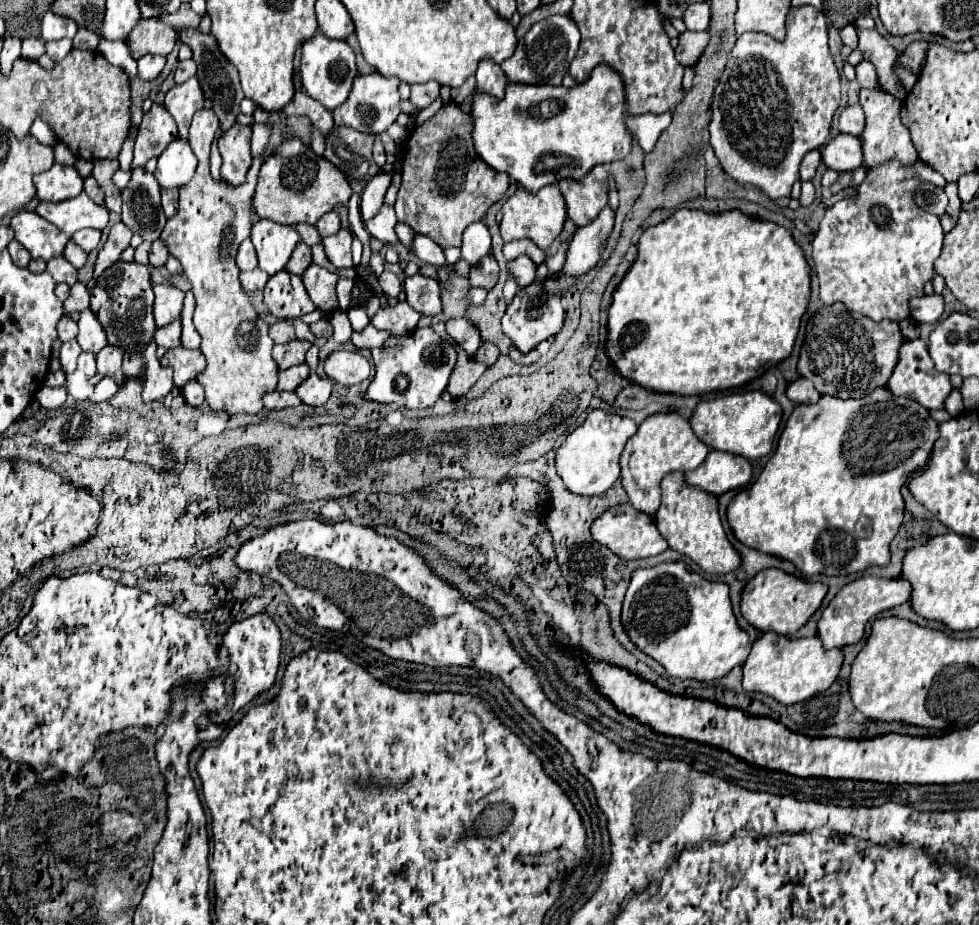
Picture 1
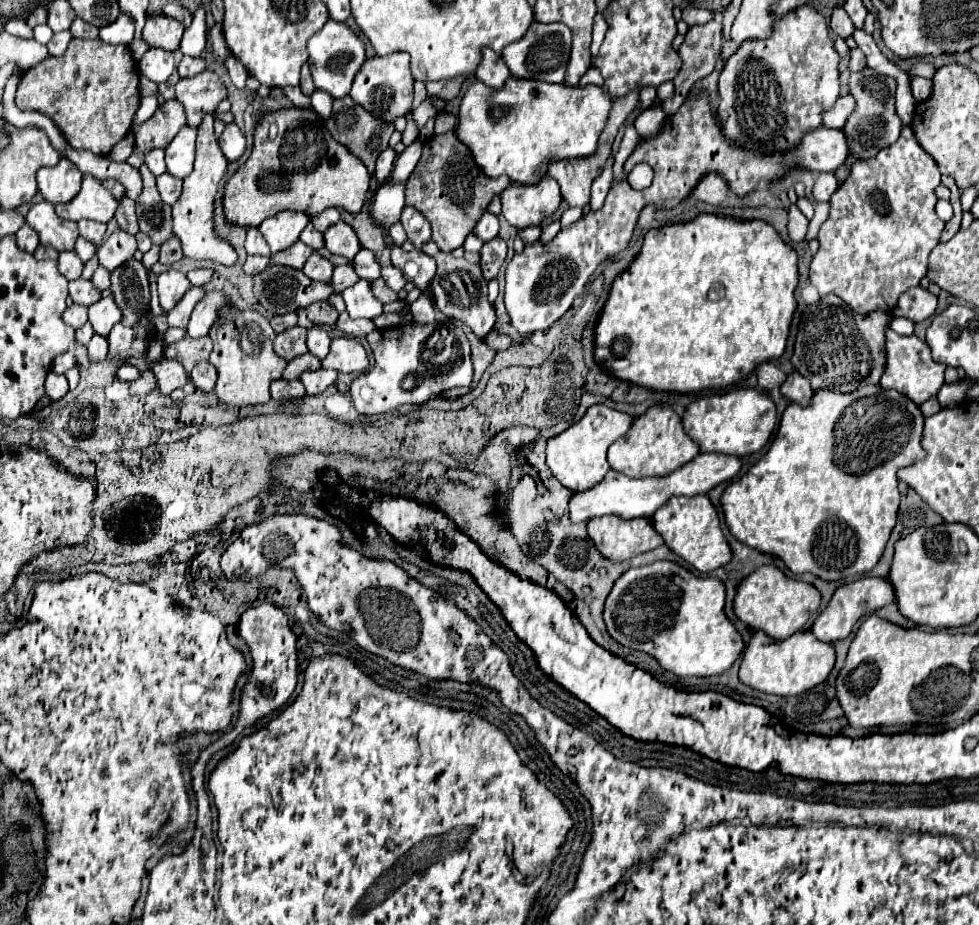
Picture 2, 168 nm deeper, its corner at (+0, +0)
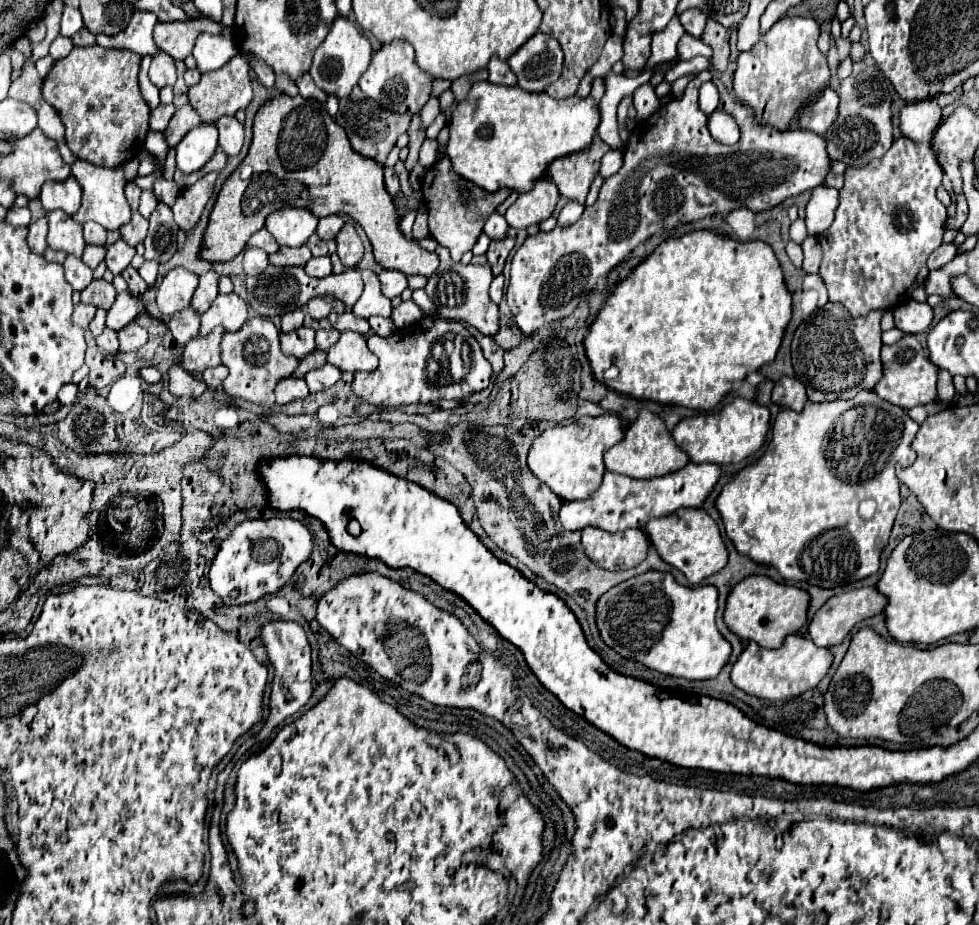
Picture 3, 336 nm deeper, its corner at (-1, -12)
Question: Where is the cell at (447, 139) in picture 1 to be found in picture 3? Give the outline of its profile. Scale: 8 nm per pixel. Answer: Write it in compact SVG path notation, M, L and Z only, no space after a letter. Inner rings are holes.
M444 157L436 167L430 167L424 181L422 181L422 193L424 203L428 209L428 223L430 223L430 235L442 245L448 247L454 261L460 261L460 257L474 247L478 241L478 235L482 233L484 221L496 211L496 207L510 195L508 187L498 189L496 193L488 193L474 183L460 179L450 165L450 159Z

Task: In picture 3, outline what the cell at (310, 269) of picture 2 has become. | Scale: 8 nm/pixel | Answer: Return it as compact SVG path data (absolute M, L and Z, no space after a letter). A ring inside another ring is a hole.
M312 257L304 265L304 269L310 277L326 277L332 273L332 263L330 263L330 257Z

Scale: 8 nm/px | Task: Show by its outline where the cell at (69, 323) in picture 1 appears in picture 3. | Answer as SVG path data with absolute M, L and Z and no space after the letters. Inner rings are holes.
M78 303L76 307L74 307L74 323L78 323L80 327L88 327L88 323L92 321L92 317L94 317L94 313L96 313L96 307L94 305L88 305L88 303Z

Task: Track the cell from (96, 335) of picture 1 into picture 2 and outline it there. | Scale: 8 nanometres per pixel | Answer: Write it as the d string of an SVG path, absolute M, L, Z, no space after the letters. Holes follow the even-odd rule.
M109 291L93 305L89 305L89 323L97 335L107 337L109 331L121 321L121 309L113 303Z

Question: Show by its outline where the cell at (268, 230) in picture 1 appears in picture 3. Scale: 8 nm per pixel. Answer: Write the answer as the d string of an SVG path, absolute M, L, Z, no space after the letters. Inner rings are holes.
M284 205L266 217L266 229L280 245L298 247L316 231L318 219L306 207Z

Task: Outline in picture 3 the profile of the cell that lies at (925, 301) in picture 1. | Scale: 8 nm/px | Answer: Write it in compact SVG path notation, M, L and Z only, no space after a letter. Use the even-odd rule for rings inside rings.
M908 299L894 309L894 321L896 327L904 333L922 333L932 323L932 307L928 303Z

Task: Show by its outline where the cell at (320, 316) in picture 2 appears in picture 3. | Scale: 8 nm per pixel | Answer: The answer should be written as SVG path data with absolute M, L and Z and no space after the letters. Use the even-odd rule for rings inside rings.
M318 295L318 297L312 297L306 305L306 311L314 317L314 319L326 319L332 311L336 311L338 315L346 311L346 305L336 299L334 295Z

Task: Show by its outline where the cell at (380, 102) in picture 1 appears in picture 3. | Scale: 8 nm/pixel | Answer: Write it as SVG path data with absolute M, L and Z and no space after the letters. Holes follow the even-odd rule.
M408 41L384 43L372 55L370 67L360 77L360 87L366 97L370 97L370 99L386 105L390 111L398 111L398 113L406 113L410 109L412 109L412 113L420 111L432 95L432 83L434 83L434 77L416 65L414 49Z

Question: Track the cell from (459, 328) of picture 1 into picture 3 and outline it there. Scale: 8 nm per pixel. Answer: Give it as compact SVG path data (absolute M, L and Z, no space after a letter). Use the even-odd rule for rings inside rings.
M436 247L436 253L440 257L438 269L428 277L426 293L436 305L436 313L444 319L454 319L454 321L464 321L468 325L478 327L484 335L496 335L498 331L498 305L490 301L488 297L488 287L492 281L492 271L490 265L462 265L454 263L450 259L450 253L446 247Z

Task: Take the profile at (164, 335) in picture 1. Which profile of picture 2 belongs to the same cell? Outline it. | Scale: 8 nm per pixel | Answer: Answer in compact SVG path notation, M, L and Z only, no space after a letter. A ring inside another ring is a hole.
M191 287L183 295L181 303L177 303L177 307L167 313L167 325L169 325L169 329L185 329L187 327L189 315L191 315L193 307L197 305L197 301L201 299L201 295L205 295L203 287Z

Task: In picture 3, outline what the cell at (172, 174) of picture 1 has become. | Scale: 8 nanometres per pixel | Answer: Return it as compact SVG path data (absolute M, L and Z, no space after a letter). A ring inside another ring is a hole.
M202 123L190 133L176 147L176 163L184 173L204 167L218 146L218 129L214 123Z

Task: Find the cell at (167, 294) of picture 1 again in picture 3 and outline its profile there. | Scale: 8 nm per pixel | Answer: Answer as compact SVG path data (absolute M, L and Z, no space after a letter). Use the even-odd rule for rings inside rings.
M174 267L168 271L158 285L156 293L156 303L160 307L160 313L164 319L170 319L174 313L186 309L192 301L192 295L198 287L198 275L184 269L184 267Z

